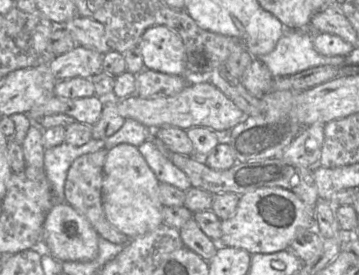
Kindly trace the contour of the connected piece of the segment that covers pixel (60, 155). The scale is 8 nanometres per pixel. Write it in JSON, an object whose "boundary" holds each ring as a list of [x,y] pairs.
{"boundary":[[[91,139],[83,146],[72,146],[66,142],[46,149],[44,170],[51,184],[54,203],[65,202],[65,182],[67,173],[76,158],[84,154],[99,151],[105,147],[105,140]]]}

